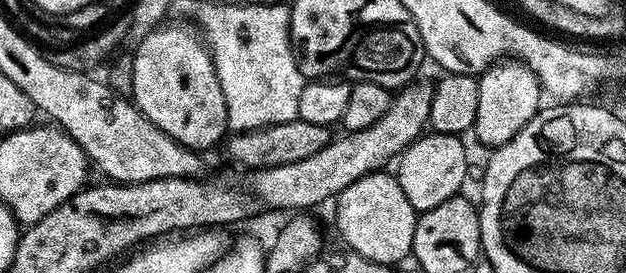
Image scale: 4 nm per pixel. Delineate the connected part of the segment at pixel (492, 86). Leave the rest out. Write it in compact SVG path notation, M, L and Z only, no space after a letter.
M503 59L491 65L485 73L478 77L478 86L480 87L480 100L476 106L476 119L472 133L473 136L478 136L480 144L490 145L489 147L508 144L536 116L543 104L544 90L542 84L538 82L537 75L526 65L513 59Z

